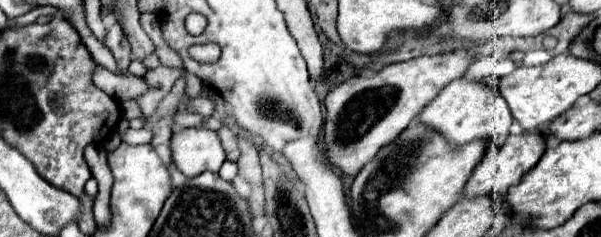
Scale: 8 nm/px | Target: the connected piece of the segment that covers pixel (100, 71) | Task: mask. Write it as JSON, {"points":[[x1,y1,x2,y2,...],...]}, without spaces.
{"points":[[96,65,96,71,92,75,92,81,94,81,96,87,100,87,102,91,106,91,108,95,112,95,120,103,126,101,126,99,136,99,148,87,142,77,116,75,116,73,104,69,102,65]]}

